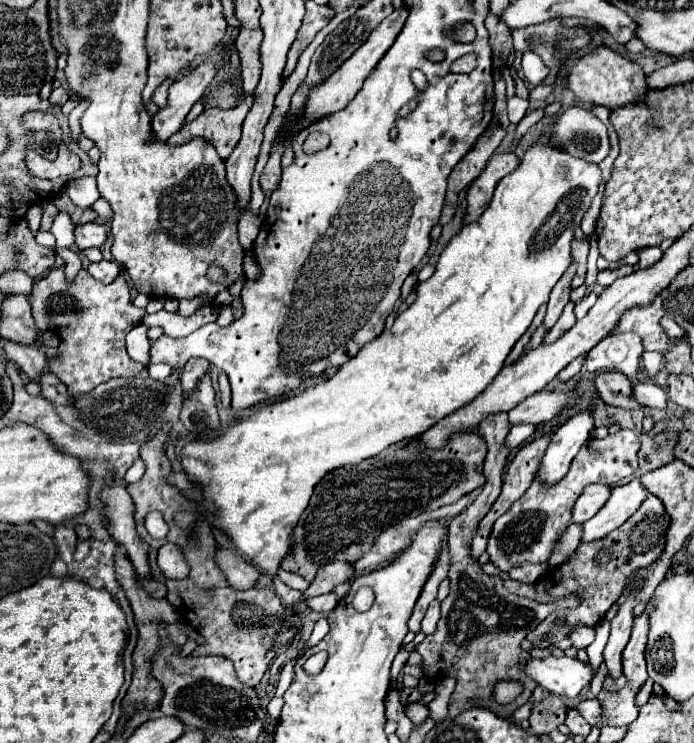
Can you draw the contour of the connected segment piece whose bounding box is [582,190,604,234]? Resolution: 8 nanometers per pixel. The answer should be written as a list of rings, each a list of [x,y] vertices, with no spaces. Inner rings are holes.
[[[602,190],[594,196],[594,202],[592,202],[592,206],[590,206],[590,210],[586,212],[586,216],[584,216],[584,220],[582,220],[582,232],[584,234],[592,234],[594,232],[594,224],[596,224],[596,218],[598,218],[598,214],[600,214],[600,206],[602,206]]]

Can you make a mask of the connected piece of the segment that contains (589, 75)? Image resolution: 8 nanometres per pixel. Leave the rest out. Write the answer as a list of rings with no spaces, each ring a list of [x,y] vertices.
[[[596,48],[594,52],[586,54],[580,60],[576,60],[572,54],[564,62],[564,66],[568,66],[564,84],[568,84],[568,88],[576,94],[576,98],[588,104],[600,104],[600,106],[608,106],[610,110],[614,110],[628,102],[638,102],[648,92],[642,68],[630,60],[624,60],[620,54],[612,52],[610,48]]]

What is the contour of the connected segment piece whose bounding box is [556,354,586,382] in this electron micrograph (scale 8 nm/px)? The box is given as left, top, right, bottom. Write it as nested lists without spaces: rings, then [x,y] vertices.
[[[586,354],[578,356],[574,362],[570,362],[570,364],[568,364],[568,366],[566,366],[558,376],[556,376],[556,380],[558,380],[558,382],[568,382],[568,380],[576,378],[576,376],[580,374],[580,368],[582,368],[584,360],[586,360]]]

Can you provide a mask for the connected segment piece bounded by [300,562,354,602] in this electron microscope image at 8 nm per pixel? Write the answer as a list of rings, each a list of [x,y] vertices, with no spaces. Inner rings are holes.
[[[330,562],[326,566],[318,568],[316,578],[308,586],[308,590],[304,590],[304,594],[302,594],[300,600],[306,602],[308,598],[314,598],[314,596],[332,592],[334,586],[338,586],[342,582],[348,582],[352,578],[354,578],[354,570],[352,570],[350,564],[346,564],[346,562]]]

